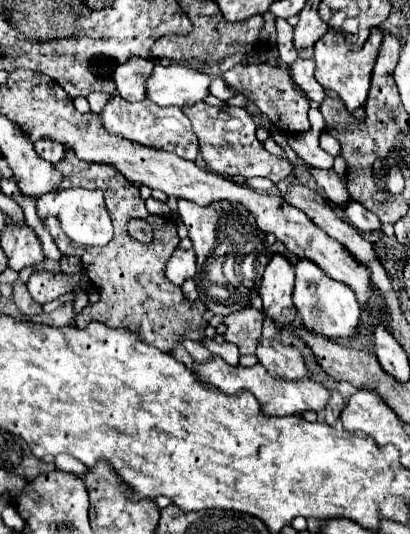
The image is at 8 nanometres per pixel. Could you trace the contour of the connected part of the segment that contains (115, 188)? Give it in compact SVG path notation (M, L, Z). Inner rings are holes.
M70 149L66 151L64 159L54 167L64 175L60 189L68 189L68 187L102 189L114 225L112 241L102 247L84 247L84 245L68 247L68 237L64 235L60 225L46 225L48 233L56 241L62 255L78 257L84 273L100 293L100 301L92 307L86 307L76 317L76 327L84 329L92 321L104 323L112 329L122 327L136 333L136 337L142 343L158 347L164 353L172 353L184 339L202 343L204 329L206 329L202 313L206 311L206 305L202 301L186 301L180 293L180 287L172 285L164 277L164 263L180 243L176 235L176 225L170 221L156 223L154 239L150 243L140 243L128 235L128 221L134 217L152 217L152 215L146 211L144 199L140 197L138 189L132 183L126 183L124 175L120 175L112 165L82 161ZM86 167L88 167L88 175L86 175Z

